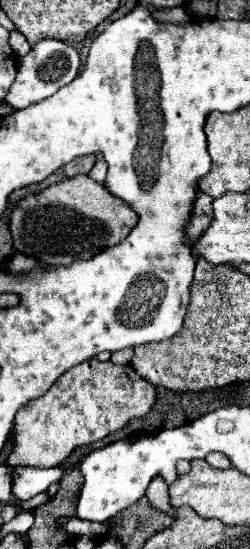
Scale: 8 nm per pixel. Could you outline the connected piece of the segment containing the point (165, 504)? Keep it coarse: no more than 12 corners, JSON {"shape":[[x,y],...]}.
{"shape":[[155,478],[147,488],[151,508],[169,512],[167,484]]}

